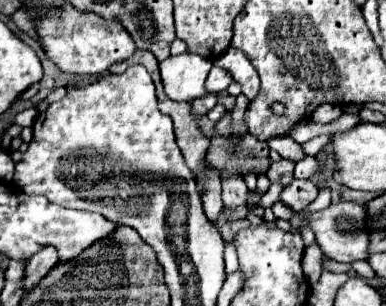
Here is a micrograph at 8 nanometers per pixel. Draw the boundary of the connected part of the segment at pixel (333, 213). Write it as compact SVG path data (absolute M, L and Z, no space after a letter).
M336 203L326 207L324 211L318 211L310 217L310 227L316 233L316 241L322 247L324 255L342 263L352 261L368 261L368 243L370 233L366 225L366 205L356 203Z

